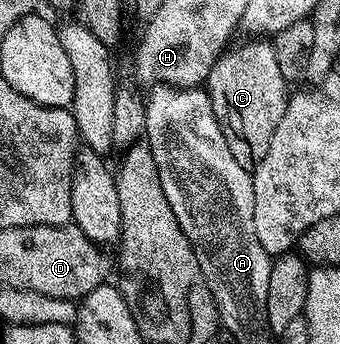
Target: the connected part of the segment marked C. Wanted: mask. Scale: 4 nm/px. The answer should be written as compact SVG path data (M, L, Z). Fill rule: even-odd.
M253 38L242 48L222 52L215 62L207 81L207 91L211 98L211 106L215 110L215 118L221 124L223 134L227 138L227 146L231 146L231 154L235 154L235 162L250 170L257 167L263 154L269 152L271 138L275 134L275 126L279 126L279 118L283 118L287 103L287 82L279 71L279 62L275 59L272 43L265 38Z

